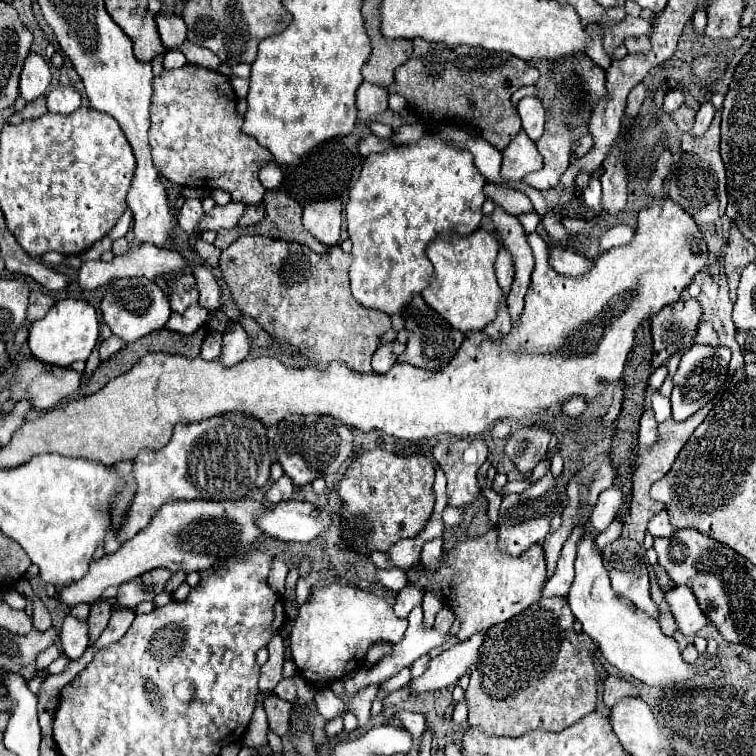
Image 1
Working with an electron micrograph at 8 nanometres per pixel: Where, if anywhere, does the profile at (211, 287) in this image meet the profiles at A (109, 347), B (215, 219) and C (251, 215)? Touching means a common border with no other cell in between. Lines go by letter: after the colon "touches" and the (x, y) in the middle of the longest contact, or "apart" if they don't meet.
A: apart
B: apart
C: apart

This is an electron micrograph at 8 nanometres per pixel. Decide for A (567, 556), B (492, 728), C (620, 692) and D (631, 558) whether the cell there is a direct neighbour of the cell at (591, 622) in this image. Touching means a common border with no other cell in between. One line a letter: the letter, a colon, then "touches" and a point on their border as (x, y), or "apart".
A: touches (574, 564)
B: touches (592, 640)
C: touches (621, 675)
D: touches (621, 594)

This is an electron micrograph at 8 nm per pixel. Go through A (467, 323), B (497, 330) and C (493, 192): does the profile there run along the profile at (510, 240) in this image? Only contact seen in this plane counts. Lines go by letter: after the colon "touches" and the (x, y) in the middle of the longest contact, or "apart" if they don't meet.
A: touches (497, 239)
B: touches (509, 312)
C: touches (505, 210)

